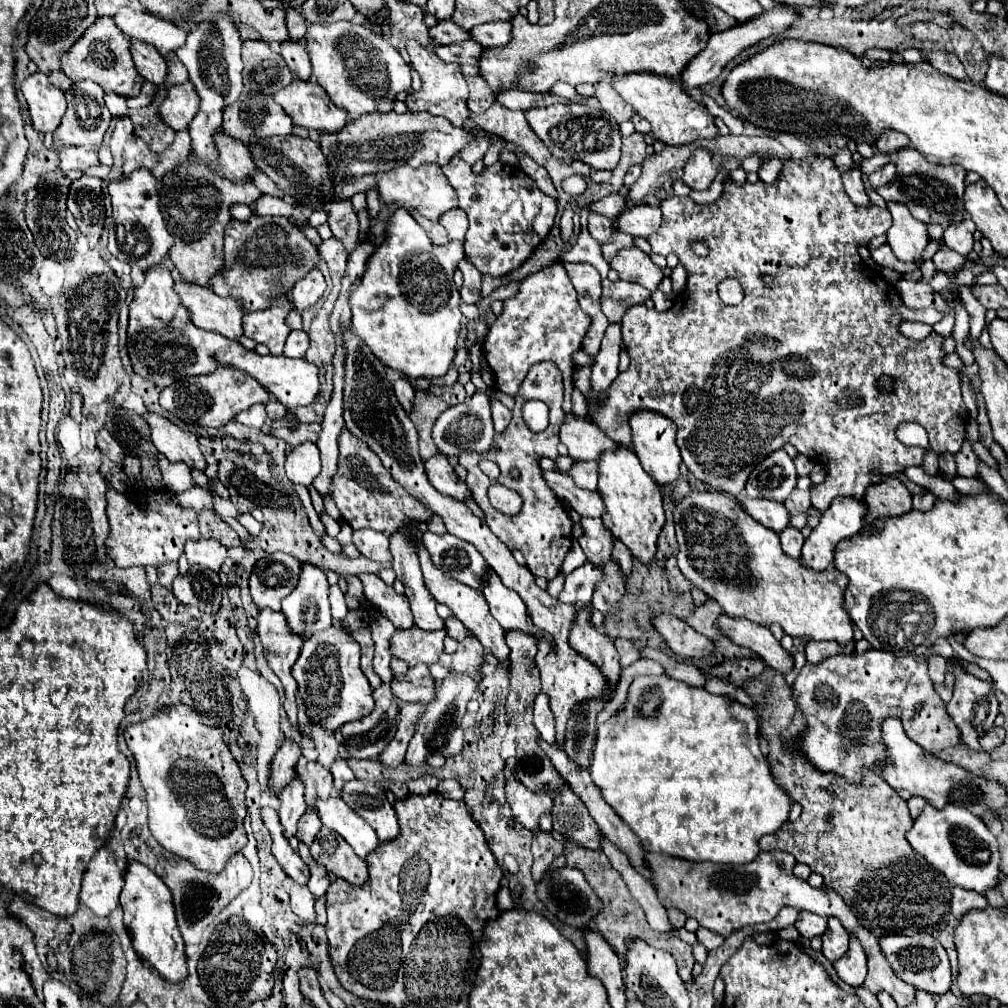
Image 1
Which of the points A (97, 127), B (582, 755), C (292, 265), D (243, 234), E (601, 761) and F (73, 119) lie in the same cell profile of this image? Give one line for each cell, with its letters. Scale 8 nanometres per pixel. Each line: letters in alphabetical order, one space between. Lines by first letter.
A F
B
C D
E

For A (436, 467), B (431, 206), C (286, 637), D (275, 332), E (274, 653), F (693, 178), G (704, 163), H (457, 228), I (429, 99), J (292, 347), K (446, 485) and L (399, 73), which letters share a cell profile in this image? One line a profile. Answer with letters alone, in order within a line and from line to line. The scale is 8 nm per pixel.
A K
B
C E
D
F G
H
I
J
L

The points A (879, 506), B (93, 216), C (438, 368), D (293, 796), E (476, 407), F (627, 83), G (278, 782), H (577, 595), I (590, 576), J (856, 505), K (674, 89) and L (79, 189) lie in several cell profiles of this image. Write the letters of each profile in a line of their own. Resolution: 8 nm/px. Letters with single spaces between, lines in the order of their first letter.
A
B L
C
D
E
F K
G
H I
J

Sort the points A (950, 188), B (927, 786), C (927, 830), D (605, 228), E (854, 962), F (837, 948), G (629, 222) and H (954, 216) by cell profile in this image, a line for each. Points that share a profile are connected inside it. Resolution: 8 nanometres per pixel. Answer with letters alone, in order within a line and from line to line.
A H
B
C
D
E
F
G

